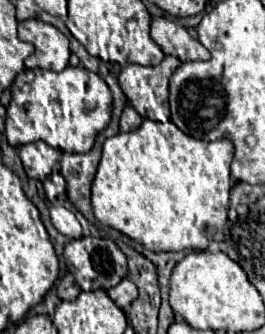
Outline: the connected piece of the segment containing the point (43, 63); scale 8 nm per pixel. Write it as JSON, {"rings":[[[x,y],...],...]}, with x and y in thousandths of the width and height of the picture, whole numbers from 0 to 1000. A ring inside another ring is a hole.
{"rings":[[[102,57],[72,69],[72,117],[132,141],[125,165],[94,177],[102,207],[238,213],[260,195],[260,117],[185,69]]]}

